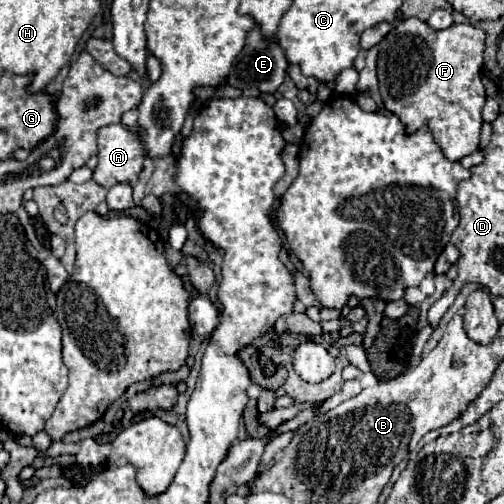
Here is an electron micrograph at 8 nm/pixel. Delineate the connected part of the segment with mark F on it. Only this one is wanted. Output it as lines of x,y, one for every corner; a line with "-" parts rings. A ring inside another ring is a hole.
410,17
410,19
396,21
394,29
378,43
380,47
378,81
380,81
384,107
404,123
408,133
416,133
418,129
428,127
434,141
440,145
442,153
450,161
460,161
462,157
478,149
480,129
482,129
482,107
486,101
486,91
480,81
484,37
486,37
484,31
472,25
454,23
450,29
436,31
436,29
430,29
418,17

